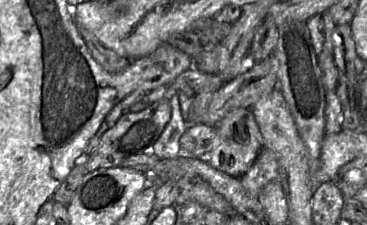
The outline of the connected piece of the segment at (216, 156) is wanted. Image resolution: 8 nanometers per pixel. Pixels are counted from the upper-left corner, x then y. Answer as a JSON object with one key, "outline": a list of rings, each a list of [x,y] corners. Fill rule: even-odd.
{"outline":[[[238,108],[220,119],[216,125],[216,146],[208,155],[212,167],[232,177],[240,178],[253,165],[262,148],[262,135],[250,108]]]}

